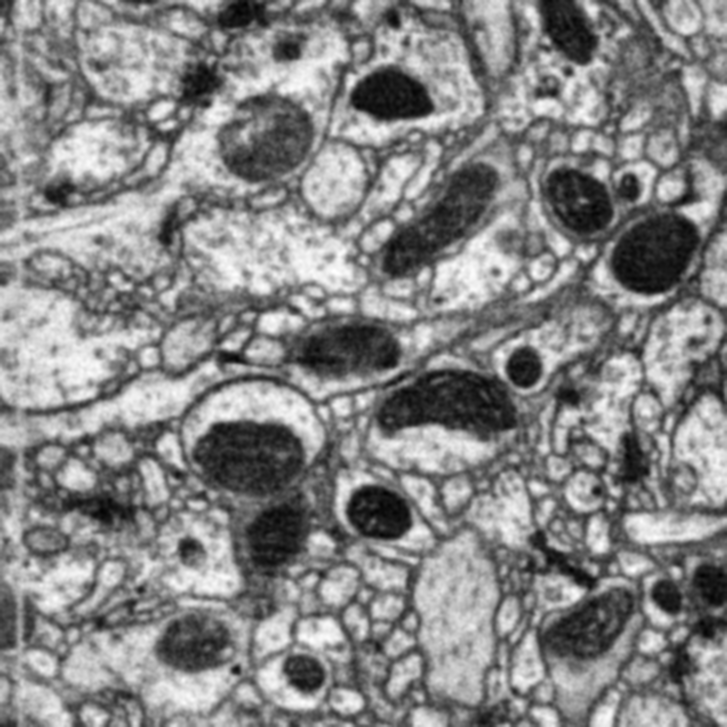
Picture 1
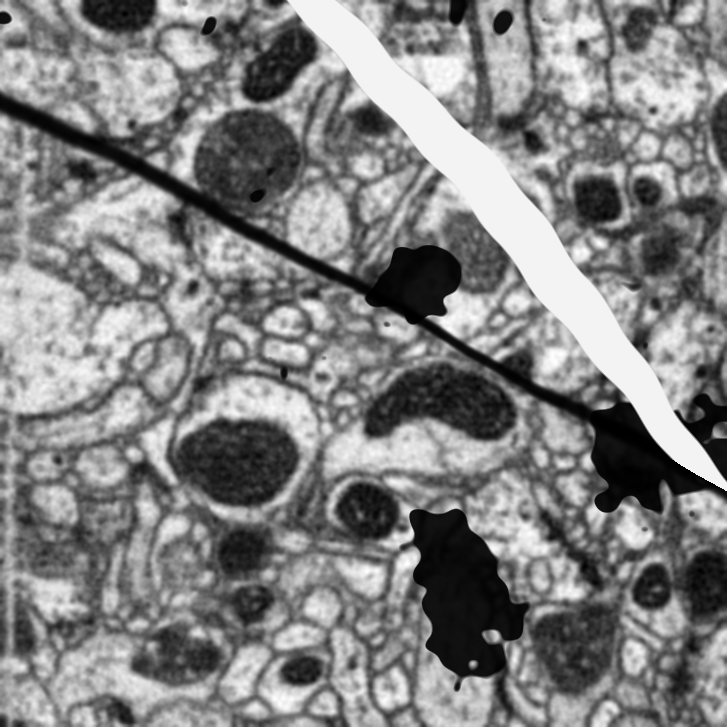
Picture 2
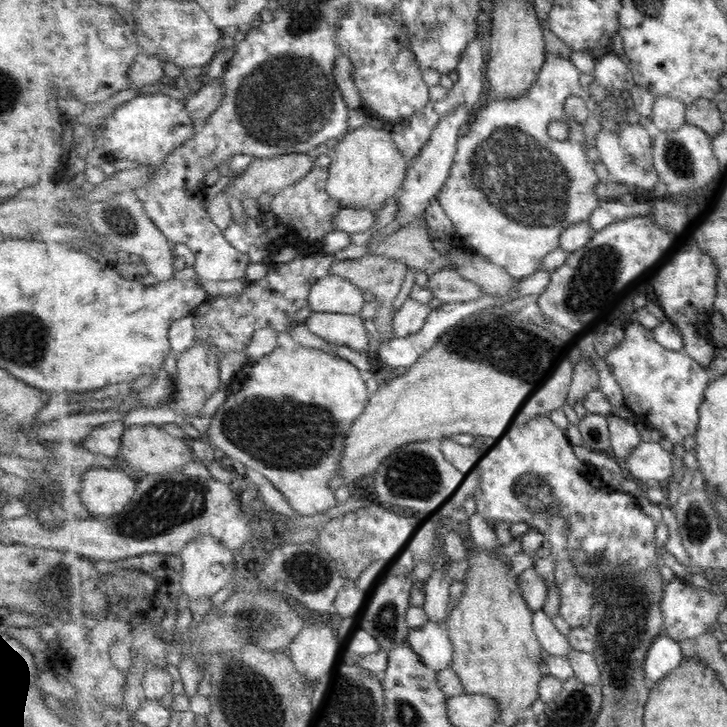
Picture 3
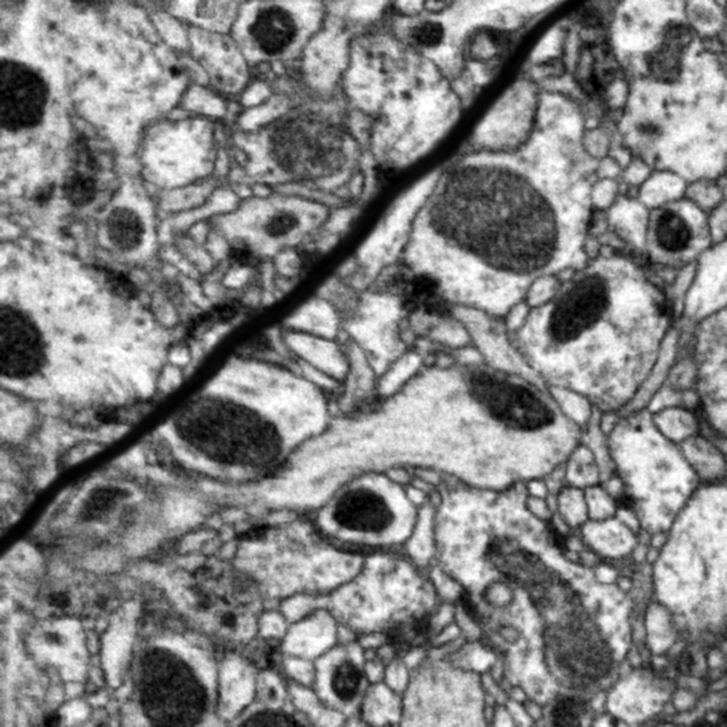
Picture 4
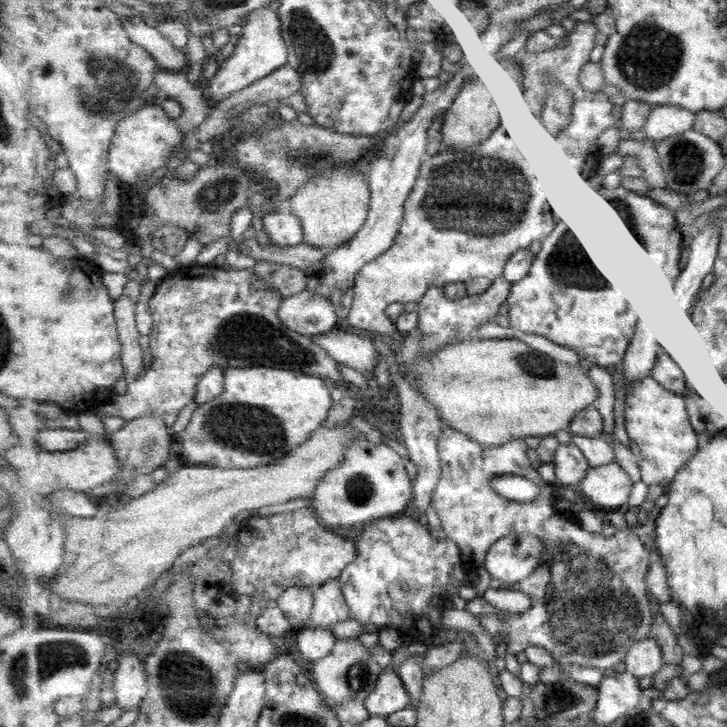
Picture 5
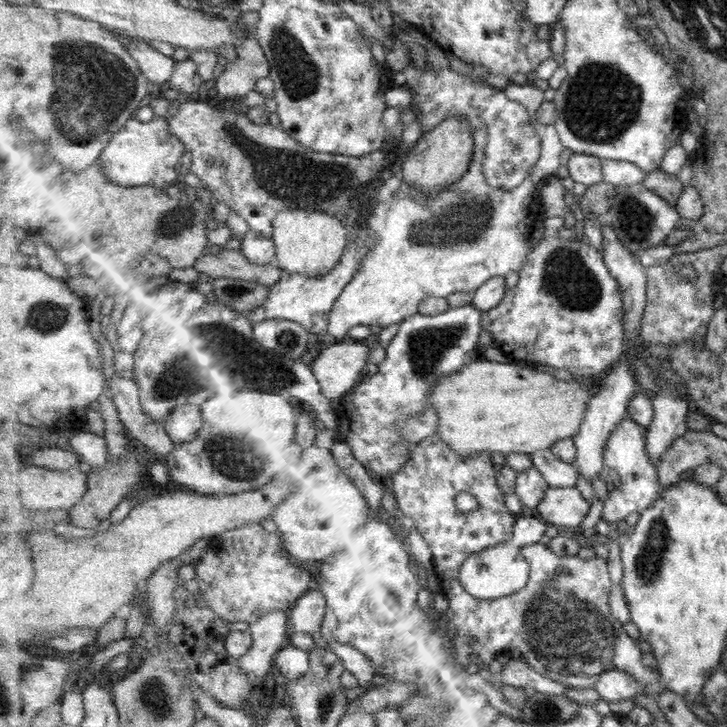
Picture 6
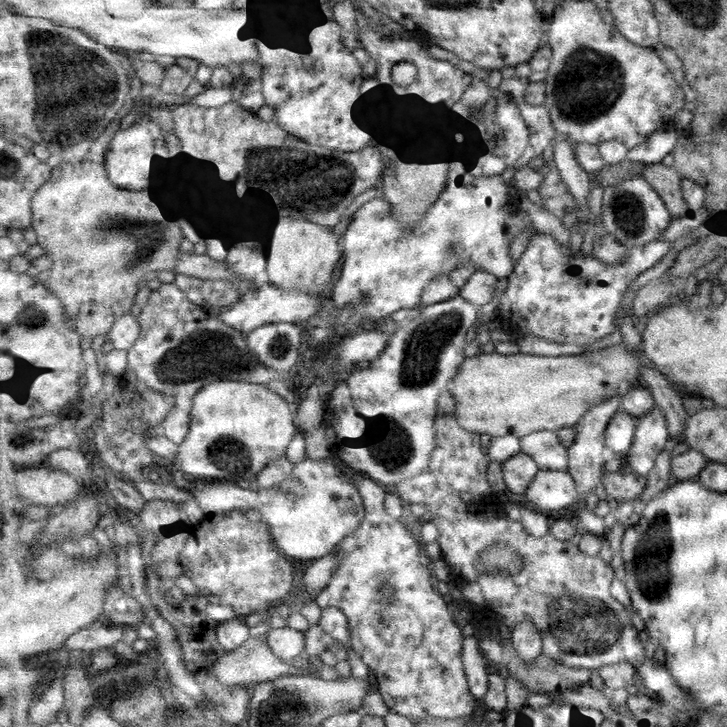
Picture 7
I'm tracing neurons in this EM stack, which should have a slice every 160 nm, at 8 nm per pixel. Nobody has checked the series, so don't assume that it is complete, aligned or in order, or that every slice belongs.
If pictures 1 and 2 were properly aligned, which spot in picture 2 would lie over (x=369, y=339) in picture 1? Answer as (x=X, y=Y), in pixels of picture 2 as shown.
(x=364, y=338)

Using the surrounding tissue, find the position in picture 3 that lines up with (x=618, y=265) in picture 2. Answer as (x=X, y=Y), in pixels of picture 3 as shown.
(x=648, y=224)

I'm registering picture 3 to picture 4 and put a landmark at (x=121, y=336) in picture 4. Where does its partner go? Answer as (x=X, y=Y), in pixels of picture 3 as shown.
(x=123, y=318)

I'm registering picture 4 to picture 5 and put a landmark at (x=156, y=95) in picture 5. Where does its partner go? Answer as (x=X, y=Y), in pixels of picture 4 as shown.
(x=204, y=116)

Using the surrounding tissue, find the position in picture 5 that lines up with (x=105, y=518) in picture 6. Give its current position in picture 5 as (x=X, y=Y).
(x=124, y=500)

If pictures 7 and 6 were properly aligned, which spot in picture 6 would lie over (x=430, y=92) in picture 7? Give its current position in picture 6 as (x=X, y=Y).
(x=445, y=102)

